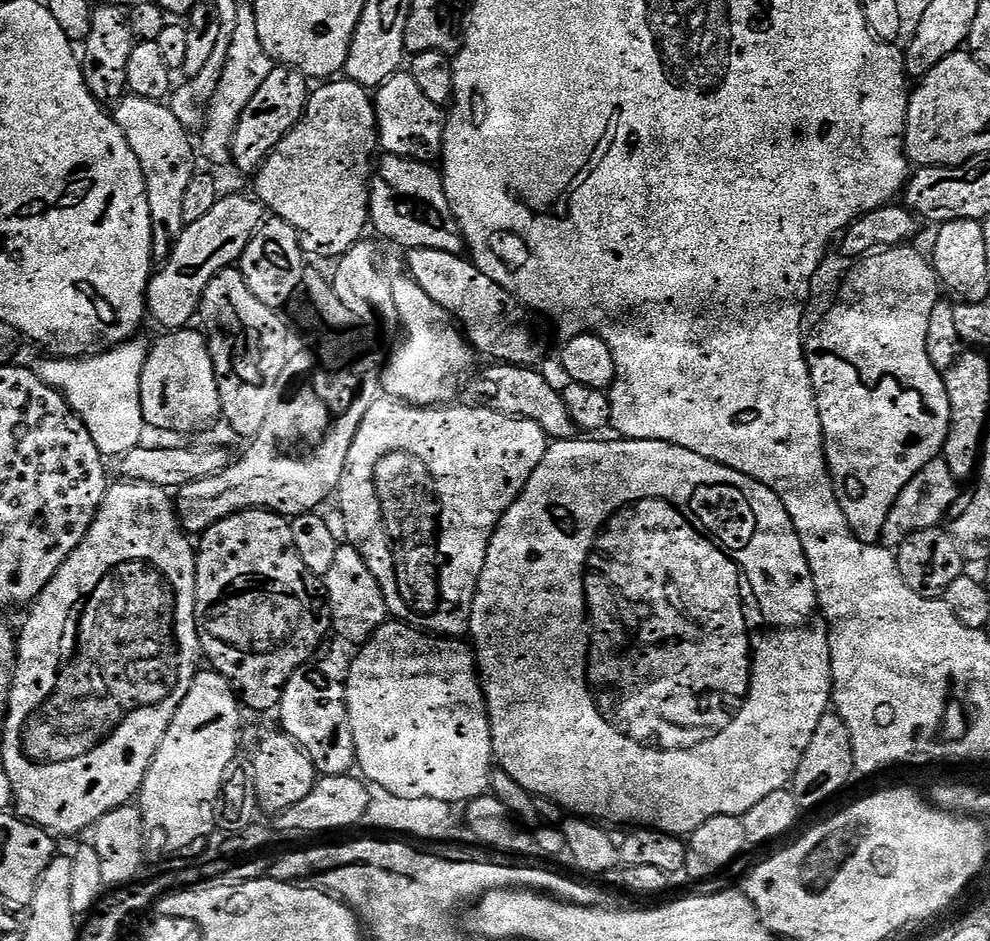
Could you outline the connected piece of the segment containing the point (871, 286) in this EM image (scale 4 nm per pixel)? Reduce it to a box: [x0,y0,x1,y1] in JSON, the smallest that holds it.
[804,246,951,544]

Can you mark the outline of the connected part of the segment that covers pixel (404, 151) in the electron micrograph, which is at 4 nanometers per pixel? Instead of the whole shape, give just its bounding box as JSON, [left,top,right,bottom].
[374,71,446,162]

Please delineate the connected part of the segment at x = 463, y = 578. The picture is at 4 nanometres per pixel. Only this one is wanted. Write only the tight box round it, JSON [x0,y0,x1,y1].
[338,395,550,638]

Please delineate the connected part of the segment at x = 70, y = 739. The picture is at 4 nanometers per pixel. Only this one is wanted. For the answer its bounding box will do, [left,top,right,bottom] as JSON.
[2,478,202,837]

